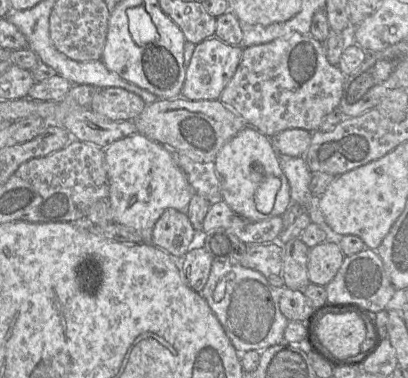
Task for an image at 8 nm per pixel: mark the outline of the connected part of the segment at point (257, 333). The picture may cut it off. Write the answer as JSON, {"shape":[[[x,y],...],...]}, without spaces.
{"shape":[[[213,260],[208,280],[199,294],[206,300],[240,354],[250,350],[262,351],[284,342],[289,321],[279,308],[281,288],[272,286],[260,272],[241,264]]]}

